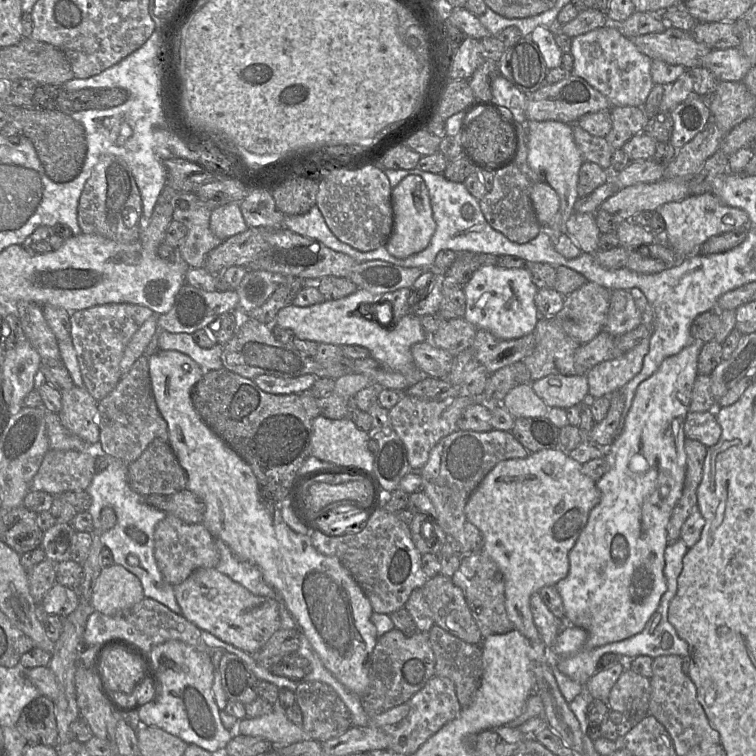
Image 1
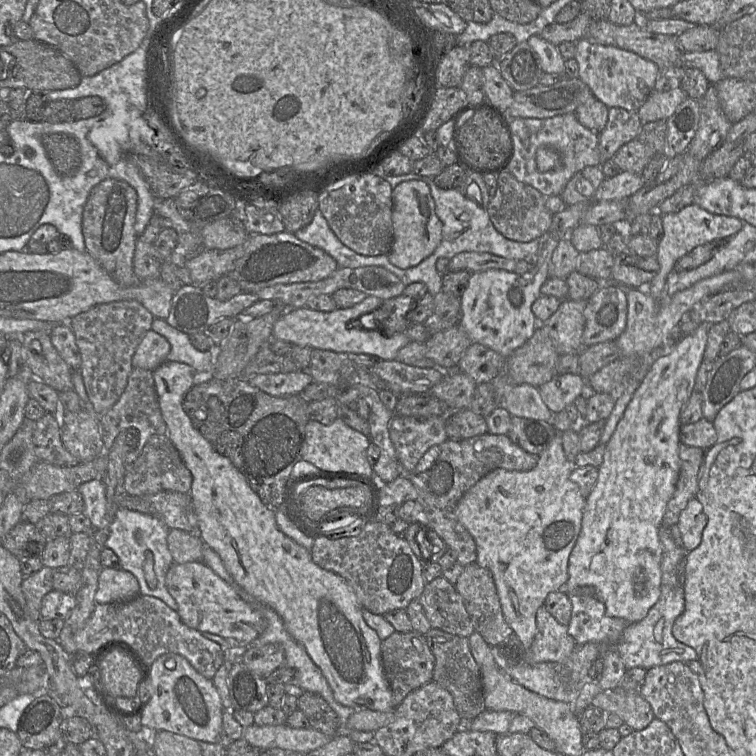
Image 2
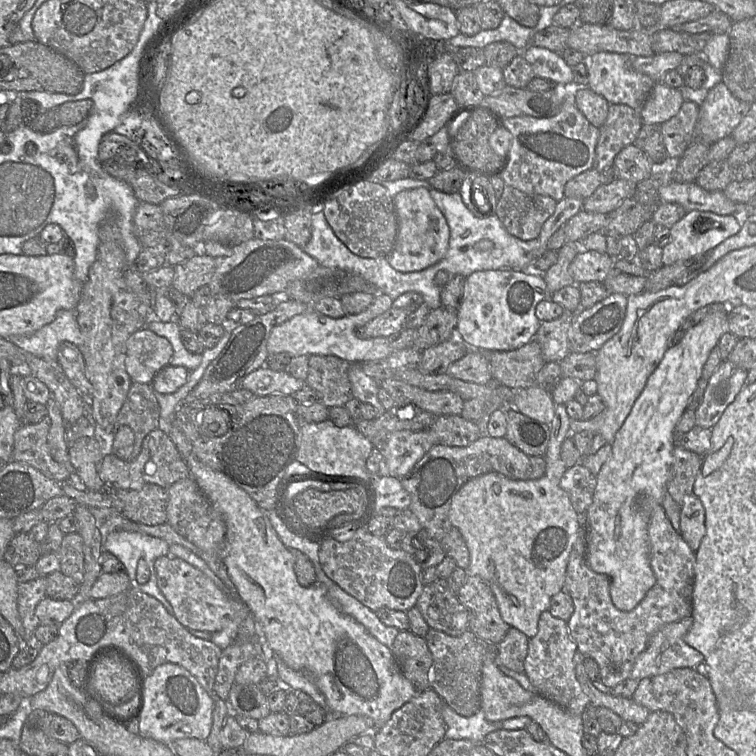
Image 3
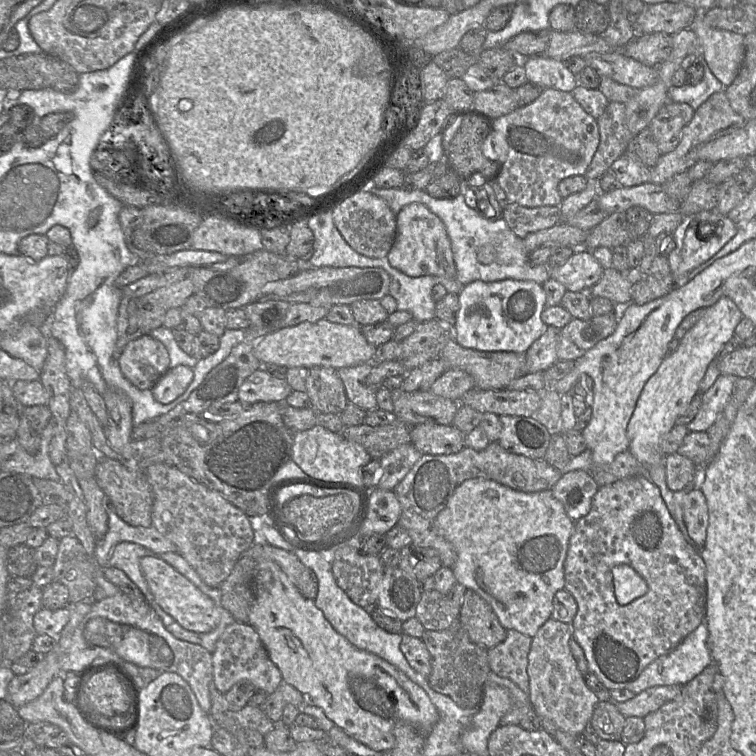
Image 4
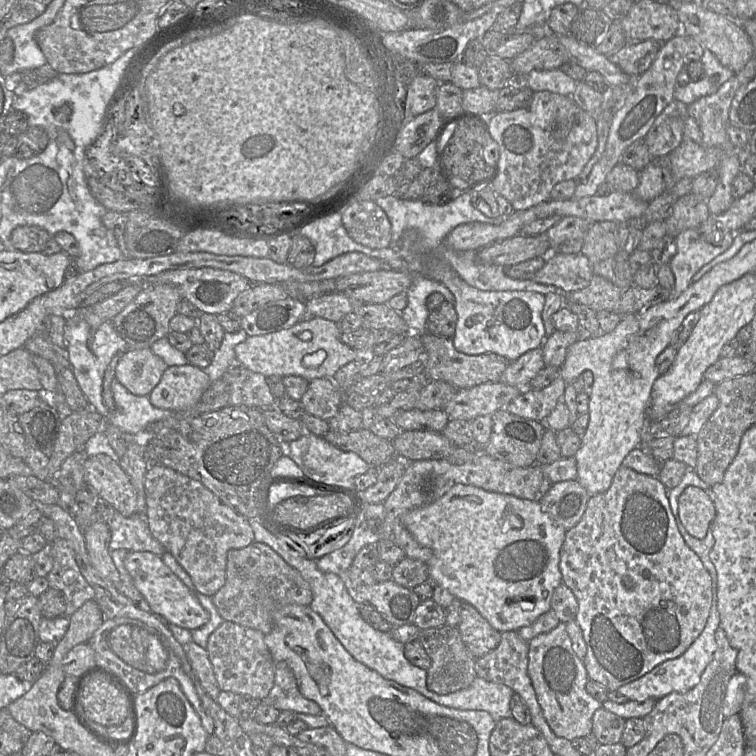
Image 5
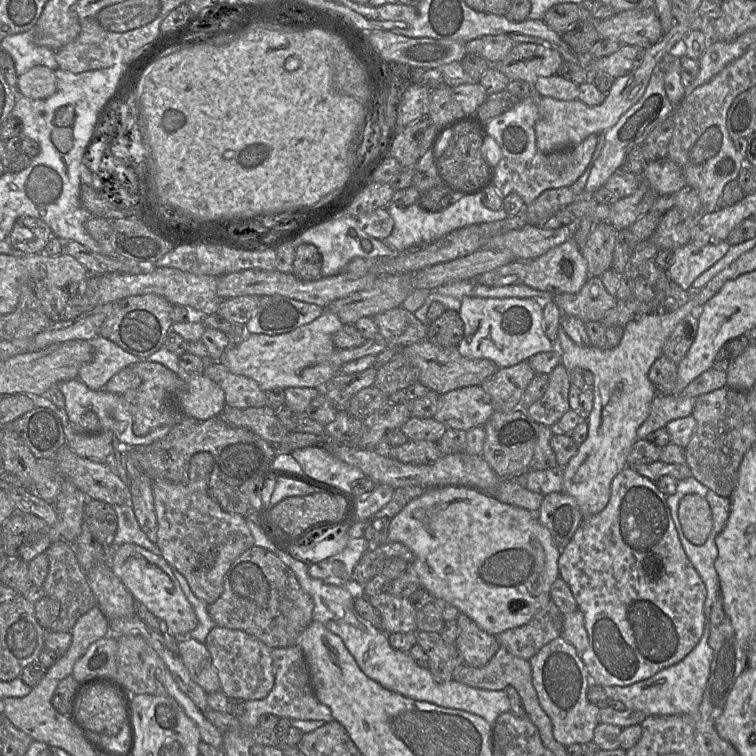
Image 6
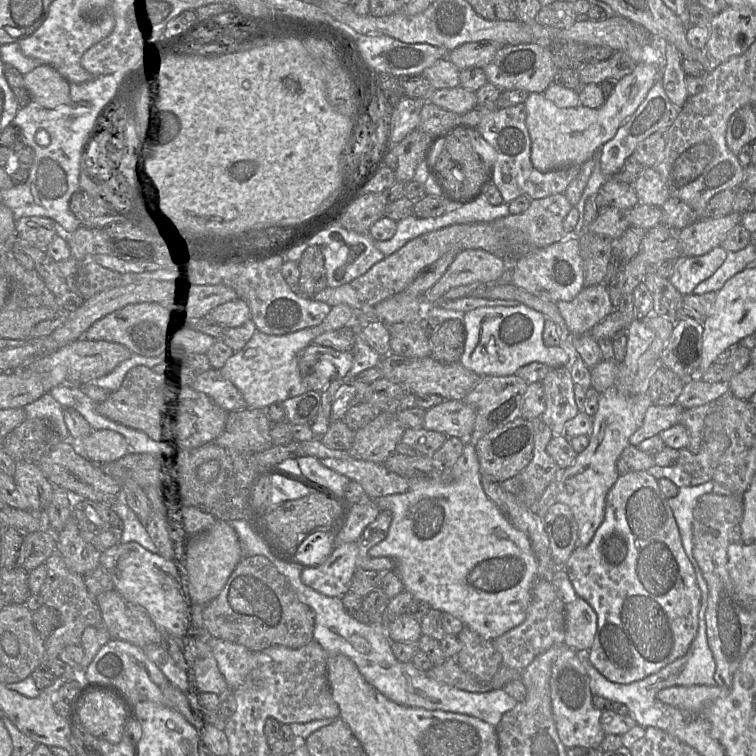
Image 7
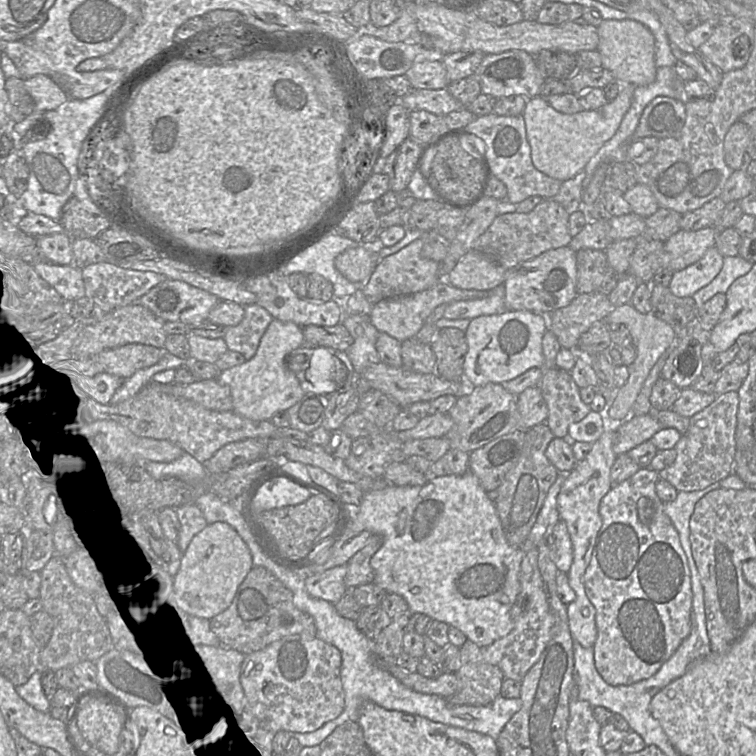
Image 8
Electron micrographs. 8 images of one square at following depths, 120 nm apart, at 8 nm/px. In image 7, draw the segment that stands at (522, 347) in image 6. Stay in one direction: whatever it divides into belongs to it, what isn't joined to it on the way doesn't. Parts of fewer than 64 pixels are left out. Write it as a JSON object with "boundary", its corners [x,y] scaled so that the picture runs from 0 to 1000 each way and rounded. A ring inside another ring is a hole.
{"boundary":[[[694,403],[634,406],[615,413],[612,429],[616,450],[607,479],[634,497],[679,496],[702,479],[716,479],[729,487],[753,485],[753,470],[745,460],[718,454],[721,422],[717,414]]]}

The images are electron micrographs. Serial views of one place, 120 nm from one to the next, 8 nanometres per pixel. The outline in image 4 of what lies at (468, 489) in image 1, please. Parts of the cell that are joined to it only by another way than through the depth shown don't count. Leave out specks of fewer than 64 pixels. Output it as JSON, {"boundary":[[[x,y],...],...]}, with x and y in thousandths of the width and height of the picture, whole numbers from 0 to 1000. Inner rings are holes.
{"boundary":[[[659,583],[648,585],[638,597],[614,591],[601,601],[560,601],[520,648],[530,668],[525,693],[540,704],[548,721],[577,726],[585,749],[598,751],[604,742],[604,730],[594,716],[575,702],[574,689],[606,642],[619,634],[640,632],[688,651],[706,652],[730,648],[743,627],[720,607],[702,607],[680,601],[668,595]]]}

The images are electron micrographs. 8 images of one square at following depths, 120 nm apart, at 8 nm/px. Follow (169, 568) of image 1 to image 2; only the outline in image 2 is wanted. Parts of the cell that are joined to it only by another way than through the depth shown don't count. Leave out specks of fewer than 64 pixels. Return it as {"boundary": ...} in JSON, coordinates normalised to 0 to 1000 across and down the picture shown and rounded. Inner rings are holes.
{"boundary":[[[226,700],[221,720],[230,745],[267,742],[270,717],[261,704]]]}

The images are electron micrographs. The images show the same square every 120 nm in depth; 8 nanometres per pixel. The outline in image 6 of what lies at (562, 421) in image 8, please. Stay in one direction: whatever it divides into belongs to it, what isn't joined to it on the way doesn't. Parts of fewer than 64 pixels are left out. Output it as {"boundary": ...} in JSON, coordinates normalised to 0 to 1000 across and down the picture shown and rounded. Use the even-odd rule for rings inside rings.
{"boundary":[[[741,480],[726,497],[725,513],[720,522],[694,545],[708,558],[734,565],[745,549],[754,542],[753,537],[753,491]]]}

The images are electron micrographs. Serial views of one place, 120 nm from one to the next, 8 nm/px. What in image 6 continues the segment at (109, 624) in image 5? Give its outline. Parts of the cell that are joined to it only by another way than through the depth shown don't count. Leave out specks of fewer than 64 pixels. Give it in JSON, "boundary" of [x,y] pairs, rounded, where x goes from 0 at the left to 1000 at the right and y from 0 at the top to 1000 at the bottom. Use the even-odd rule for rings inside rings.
{"boundary":[[[149,840],[155,847],[155,896],[173,917],[200,918],[209,921],[221,921],[231,925],[243,938],[246,946],[259,958],[263,964],[266,979],[279,987],[292,991],[295,985],[295,970],[279,958],[270,943],[257,931],[257,929],[239,914],[224,885],[196,852],[196,849],[184,840]]]}

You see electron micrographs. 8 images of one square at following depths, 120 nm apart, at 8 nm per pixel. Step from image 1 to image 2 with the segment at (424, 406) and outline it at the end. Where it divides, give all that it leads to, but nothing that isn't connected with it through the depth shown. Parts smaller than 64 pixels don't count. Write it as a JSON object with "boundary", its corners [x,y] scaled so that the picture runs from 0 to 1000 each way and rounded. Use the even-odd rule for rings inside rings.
{"boundary":[[[594,541],[594,546],[566,554],[524,549],[519,552],[515,560],[516,581],[533,624],[546,623],[570,591],[593,581],[589,560],[595,552],[595,544]]]}

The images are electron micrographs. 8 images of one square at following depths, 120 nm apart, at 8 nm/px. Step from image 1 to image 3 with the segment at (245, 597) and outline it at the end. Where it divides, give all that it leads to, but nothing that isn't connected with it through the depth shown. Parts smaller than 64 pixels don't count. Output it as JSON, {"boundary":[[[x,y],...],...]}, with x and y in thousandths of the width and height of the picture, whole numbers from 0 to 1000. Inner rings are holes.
{"boundary":[[[214,735],[205,742],[208,774],[226,799],[231,817],[247,832],[283,837],[298,831],[310,817],[304,792],[267,755],[246,742]]]}

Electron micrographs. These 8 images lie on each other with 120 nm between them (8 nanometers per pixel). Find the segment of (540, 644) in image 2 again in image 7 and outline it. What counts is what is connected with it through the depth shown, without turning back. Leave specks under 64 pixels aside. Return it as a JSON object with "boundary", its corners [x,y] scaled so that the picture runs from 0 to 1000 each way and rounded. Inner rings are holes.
{"boundary":[[[749,856],[742,862],[730,880],[726,905],[730,944],[745,985],[750,991],[792,988],[800,974],[794,955],[796,940],[784,934],[779,894],[762,860]]]}

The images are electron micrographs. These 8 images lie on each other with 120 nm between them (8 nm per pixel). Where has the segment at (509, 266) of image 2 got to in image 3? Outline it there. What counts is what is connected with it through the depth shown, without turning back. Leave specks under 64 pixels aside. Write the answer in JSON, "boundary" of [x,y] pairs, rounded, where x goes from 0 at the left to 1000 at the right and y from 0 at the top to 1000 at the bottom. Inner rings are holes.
{"boundary":[[[746,261],[737,267],[735,276],[729,287],[720,295],[714,311],[713,325],[704,335],[704,347],[713,341],[724,332],[724,321],[726,315],[745,298],[747,298],[757,287],[771,276],[771,266],[765,262]]]}

